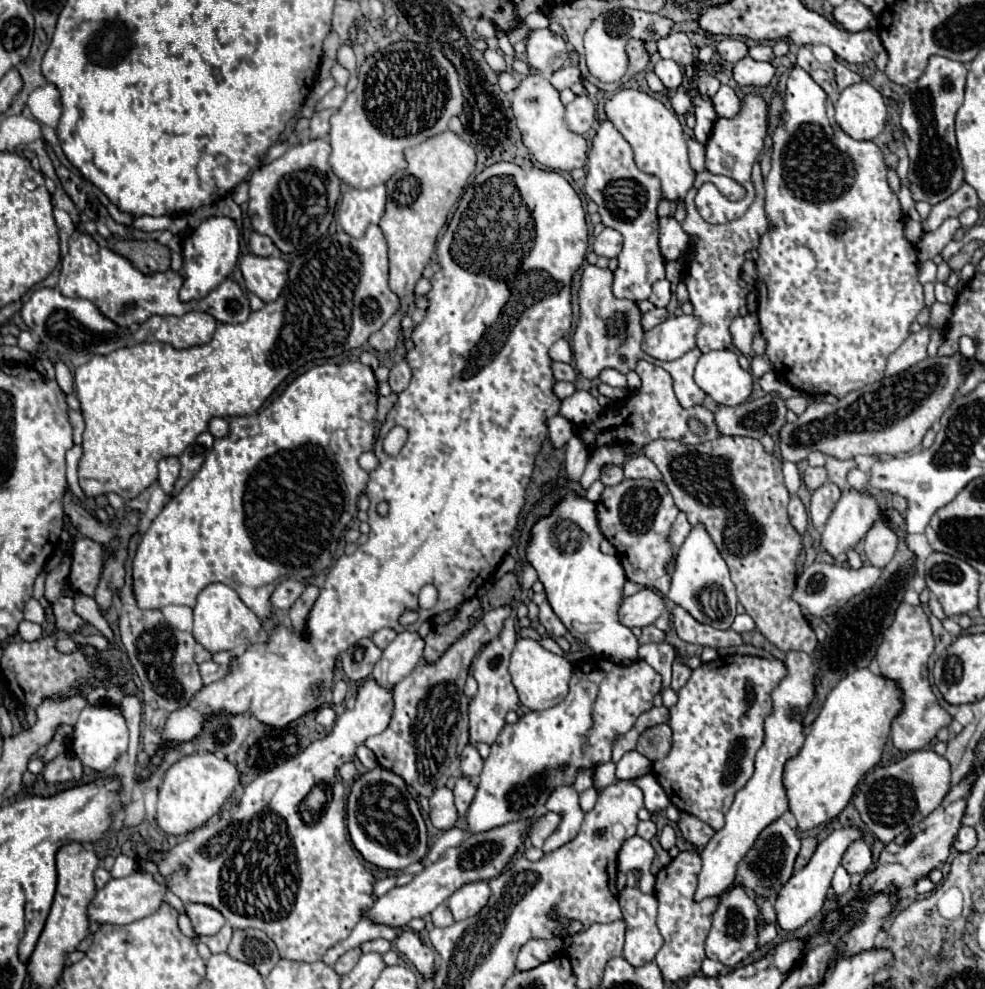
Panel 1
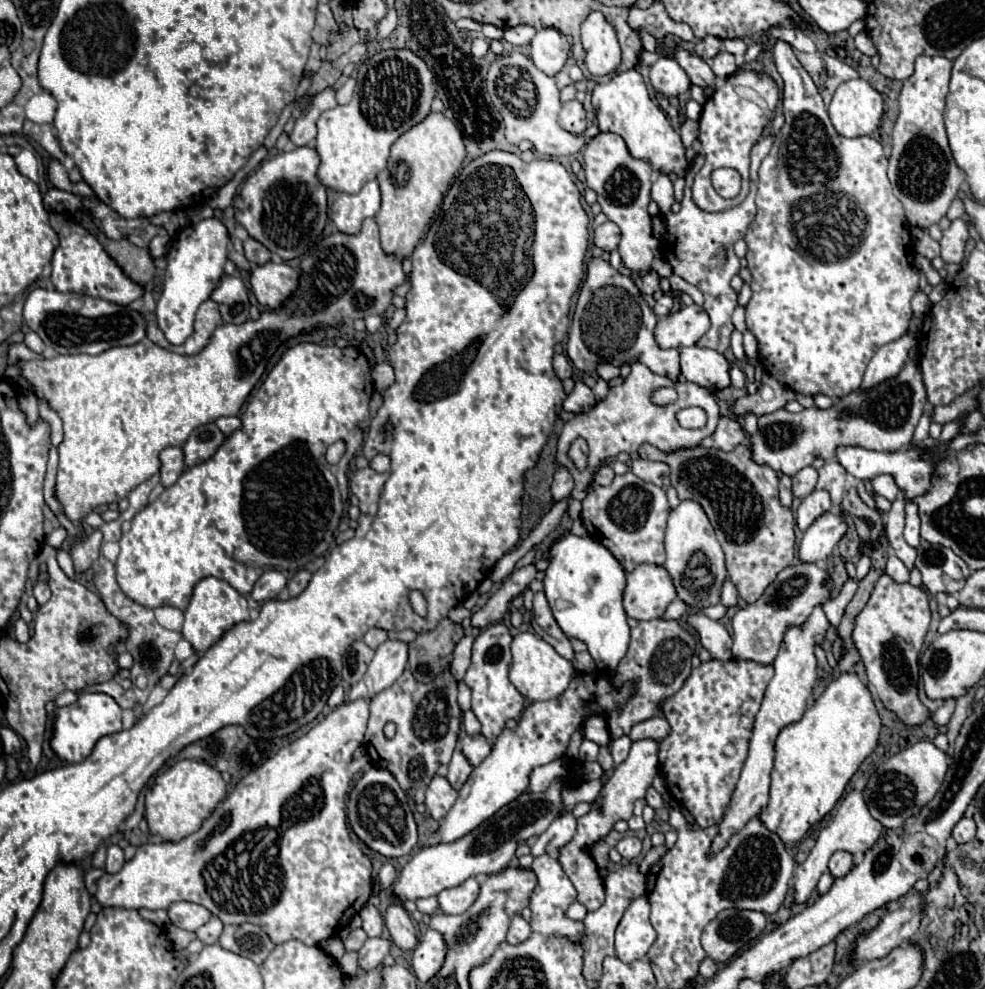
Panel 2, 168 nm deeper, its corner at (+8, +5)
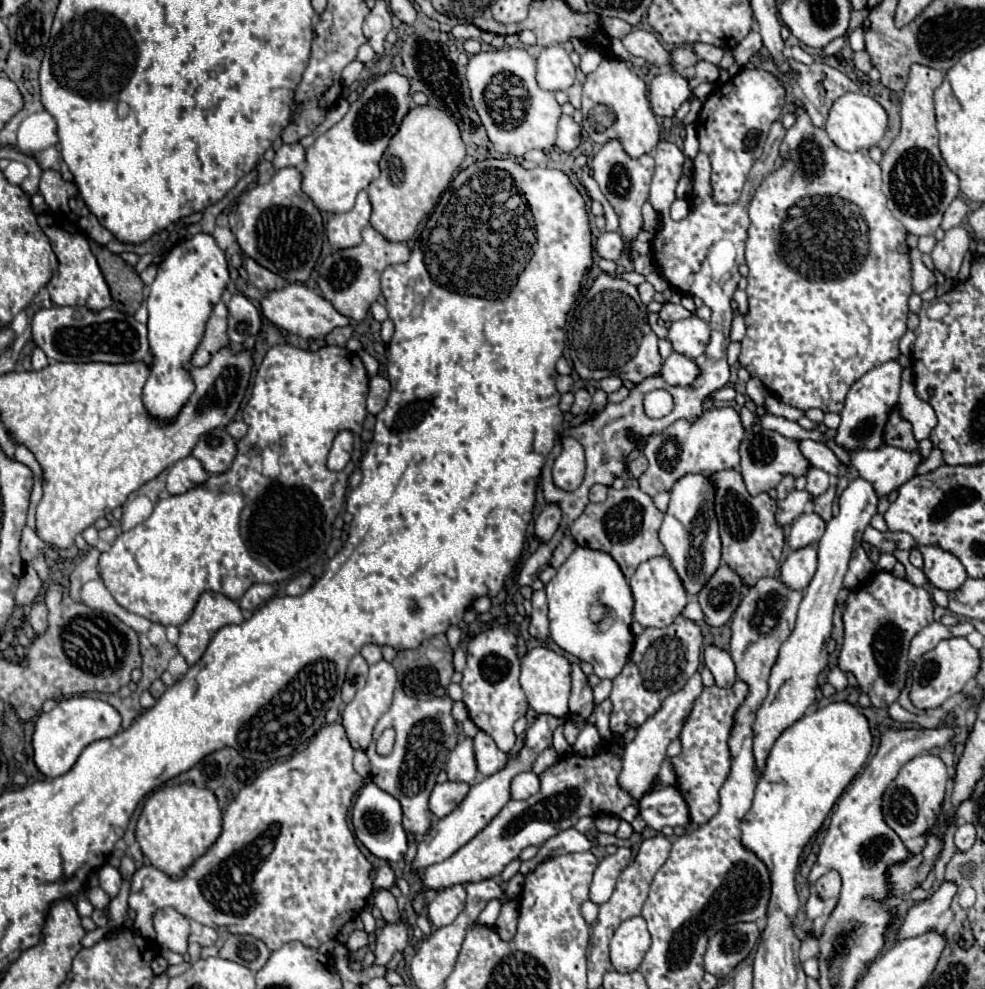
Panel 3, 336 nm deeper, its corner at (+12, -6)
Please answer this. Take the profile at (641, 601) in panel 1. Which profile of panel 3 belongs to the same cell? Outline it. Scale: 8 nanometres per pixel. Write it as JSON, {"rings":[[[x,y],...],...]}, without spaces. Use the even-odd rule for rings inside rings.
{"rings":[[[659,556],[643,562],[637,568],[637,572],[631,576],[629,586],[633,590],[633,600],[635,600],[633,620],[639,622],[643,628],[647,626],[665,628],[681,614],[681,610],[687,604],[687,592],[683,592],[683,584],[679,584],[679,578],[675,576],[675,570],[671,568],[667,556]]]}

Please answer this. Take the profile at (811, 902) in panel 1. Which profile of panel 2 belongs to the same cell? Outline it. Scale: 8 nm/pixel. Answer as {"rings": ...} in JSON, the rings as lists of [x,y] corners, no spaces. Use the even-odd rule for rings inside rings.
{"rings":[[[849,791],[837,809],[837,815],[833,817],[833,821],[819,833],[815,847],[811,849],[807,861],[803,865],[795,867],[793,873],[794,903],[805,903],[816,889],[817,883],[821,875],[828,871],[828,863],[832,854],[836,851],[849,851],[851,855],[857,853],[865,853],[867,849],[871,849],[875,845],[875,841],[879,841],[879,837],[883,835],[885,827],[879,825],[879,821],[875,821],[867,809],[867,803],[863,799],[863,791]]]}

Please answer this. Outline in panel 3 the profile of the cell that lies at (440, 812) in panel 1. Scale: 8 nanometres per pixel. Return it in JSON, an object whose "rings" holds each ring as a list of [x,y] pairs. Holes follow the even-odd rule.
{"rings":[[[459,782],[437,784],[429,798],[429,810],[437,818],[443,818],[467,796],[467,792],[469,792],[469,784],[459,784]]]}

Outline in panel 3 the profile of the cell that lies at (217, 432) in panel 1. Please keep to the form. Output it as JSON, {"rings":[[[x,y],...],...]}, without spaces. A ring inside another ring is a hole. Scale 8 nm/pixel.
{"rings":[[[231,422],[231,424],[225,428],[225,432],[227,432],[233,440],[239,440],[239,438],[243,438],[243,436],[247,434],[247,424],[245,424],[245,422]]]}

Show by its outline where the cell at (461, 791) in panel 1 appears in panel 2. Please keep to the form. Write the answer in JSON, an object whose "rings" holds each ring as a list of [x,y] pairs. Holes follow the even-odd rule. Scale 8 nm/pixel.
{"rings":[[[457,747],[457,749],[453,751],[453,759],[451,759],[451,763],[449,763],[449,775],[447,775],[449,783],[451,783],[455,789],[461,789],[463,783],[467,781],[467,777],[471,775],[471,771],[473,771],[471,763],[467,761],[467,757],[463,757],[463,751]]]}

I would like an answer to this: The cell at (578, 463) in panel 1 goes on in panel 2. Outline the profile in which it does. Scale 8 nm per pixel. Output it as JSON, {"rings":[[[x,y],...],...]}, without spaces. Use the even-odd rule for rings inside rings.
{"rings":[[[557,467],[555,477],[553,477],[553,483],[551,483],[553,501],[567,499],[571,495],[571,491],[573,491],[573,479],[571,479],[569,471],[565,467]]]}

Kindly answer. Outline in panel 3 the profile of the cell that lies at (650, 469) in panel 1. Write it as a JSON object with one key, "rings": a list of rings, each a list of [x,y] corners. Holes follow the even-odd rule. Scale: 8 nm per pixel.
{"rings":[[[731,406],[705,410],[705,414],[697,422],[677,420],[665,432],[655,434],[647,440],[643,454],[649,460],[649,468],[637,480],[639,488],[645,494],[655,496],[659,492],[671,490],[673,484],[687,474],[715,472],[715,470],[723,470],[723,468],[740,471],[739,449],[743,434],[745,434],[745,430],[739,422],[739,414]]]}

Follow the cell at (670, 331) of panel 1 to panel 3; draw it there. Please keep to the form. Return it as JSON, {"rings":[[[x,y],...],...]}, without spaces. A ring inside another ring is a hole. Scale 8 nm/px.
{"rings":[[[693,314],[685,320],[673,322],[667,340],[673,344],[675,352],[695,360],[705,352],[705,346],[709,344],[709,334],[711,334],[709,324]]]}

